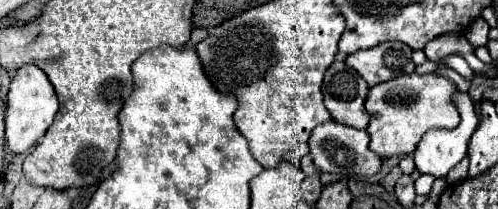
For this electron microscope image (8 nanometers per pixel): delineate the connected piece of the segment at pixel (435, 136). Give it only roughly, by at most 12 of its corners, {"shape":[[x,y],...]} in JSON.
{"shape":[[457,90],[459,126],[429,130],[415,148],[423,174],[443,178],[467,156],[479,118]]}

